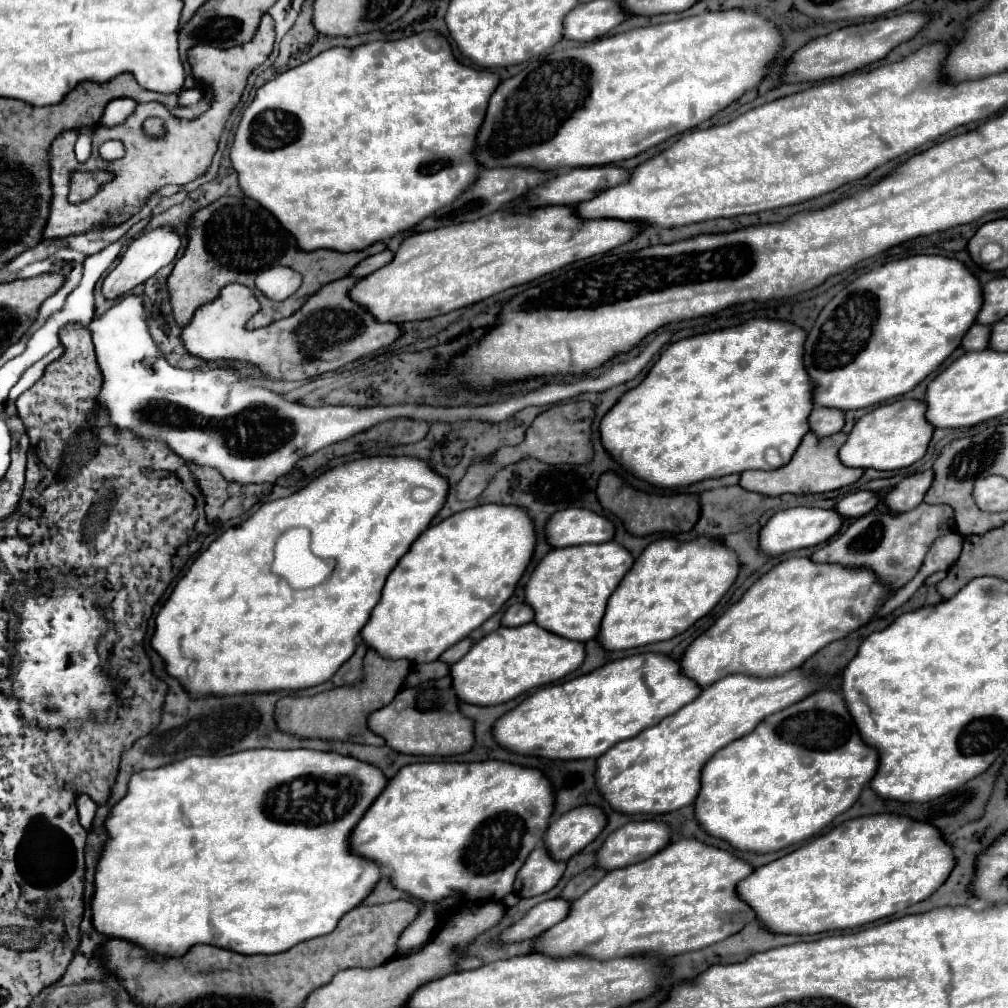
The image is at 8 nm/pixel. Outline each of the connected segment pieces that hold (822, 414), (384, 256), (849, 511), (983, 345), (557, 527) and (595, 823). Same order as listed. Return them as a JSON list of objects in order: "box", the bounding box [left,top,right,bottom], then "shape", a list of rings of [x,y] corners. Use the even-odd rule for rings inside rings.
[{"box":[808,408,844,438],"shape":[[[814,408],[812,414],[808,416],[808,426],[810,426],[810,432],[814,432],[818,438],[832,436],[840,432],[844,426],[844,412]]]},{"box":[350,250,392,278],"shape":[[[384,250],[384,252],[380,252],[380,254],[374,254],[374,256],[362,260],[360,266],[350,272],[350,276],[352,276],[352,278],[364,278],[364,276],[368,276],[370,272],[378,270],[380,266],[384,266],[384,262],[390,262],[390,256],[392,256],[390,250]]]},{"box":[834,492,878,518],"shape":[[[854,492],[846,498],[842,498],[834,510],[842,518],[858,518],[868,514],[874,506],[878,504],[878,494],[876,492]]]},{"box":[962,326,990,352],"shape":[[[972,326],[964,338],[962,338],[962,350],[974,352],[974,350],[986,350],[990,338],[990,326]]]},{"box":[546,508,614,548],"shape":[[[566,508],[554,512],[546,522],[546,542],[552,548],[600,544],[614,536],[614,526],[604,516],[582,508]]]},{"box":[544,806,606,862],"shape":[[[596,806],[574,808],[550,822],[544,848],[556,862],[568,862],[584,850],[606,826],[606,816]]]}]

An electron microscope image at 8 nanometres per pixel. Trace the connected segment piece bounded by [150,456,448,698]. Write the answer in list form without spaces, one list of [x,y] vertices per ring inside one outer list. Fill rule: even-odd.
[[[378,456],[378,458],[360,458],[360,460],[354,460],[354,462],[336,466],[332,470],[324,472],[322,476],[318,476],[316,480],[312,480],[300,492],[296,492],[296,494],[292,494],[288,498],[280,498],[280,500],[264,504],[256,514],[252,514],[238,528],[230,528],[220,538],[216,538],[194,560],[194,564],[190,566],[186,576],[178,580],[178,584],[174,586],[170,598],[164,602],[164,606],[160,608],[160,612],[156,616],[156,630],[154,630],[154,636],[150,638],[152,650],[156,650],[158,656],[162,658],[168,676],[176,678],[182,684],[182,688],[192,698],[256,694],[256,692],[278,692],[278,690],[304,690],[304,688],[312,688],[312,686],[318,686],[318,684],[326,682],[354,654],[358,634],[364,628],[364,624],[368,622],[374,606],[380,600],[380,592],[382,592],[382,586],[386,582],[386,576],[390,574],[392,566],[398,564],[402,554],[406,554],[410,544],[422,534],[422,530],[428,528],[430,520],[438,514],[438,510],[444,504],[446,492],[448,492],[446,478],[438,476],[436,472],[432,472],[426,466],[426,462],[422,462],[418,458],[406,458],[406,456],[404,458]],[[296,526],[304,526],[304,528],[310,530],[310,534],[312,534],[310,536],[310,550],[316,556],[320,556],[320,558],[334,558],[336,560],[334,574],[330,574],[330,578],[326,578],[326,582],[322,582],[322,586],[314,586],[310,590],[290,590],[290,586],[286,586],[286,582],[282,582],[282,578],[274,578],[274,574],[270,574],[270,558],[274,558],[274,542],[276,542],[278,534],[282,534],[282,530],[296,528]]]

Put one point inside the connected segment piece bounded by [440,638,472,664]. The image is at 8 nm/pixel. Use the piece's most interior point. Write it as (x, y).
(453, 654)

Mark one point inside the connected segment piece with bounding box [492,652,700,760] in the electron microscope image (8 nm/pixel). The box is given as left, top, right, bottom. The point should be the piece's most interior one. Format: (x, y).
(582, 718)

